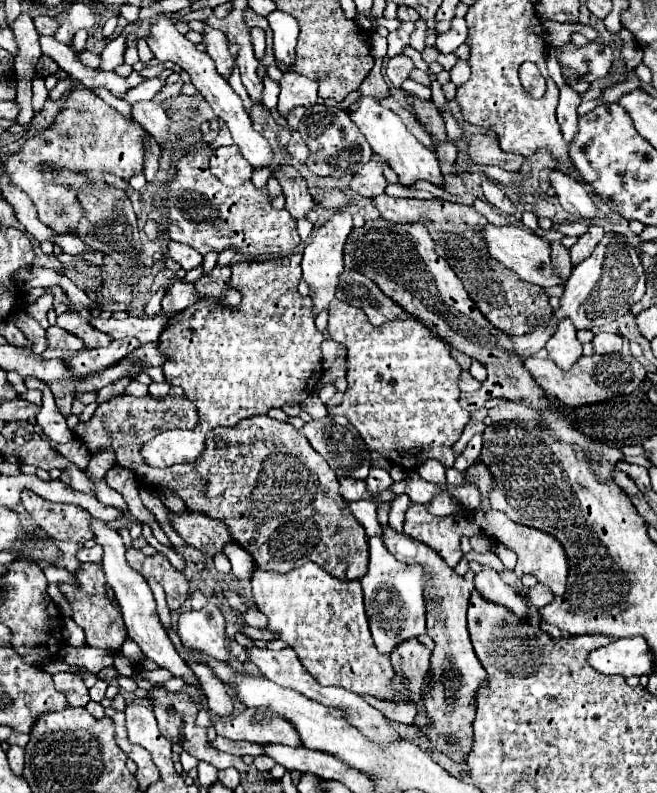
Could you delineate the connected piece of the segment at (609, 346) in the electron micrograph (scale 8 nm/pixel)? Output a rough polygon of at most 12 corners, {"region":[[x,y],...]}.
{"region":[[597,333],[595,353],[619,353],[623,337],[617,333]]}

